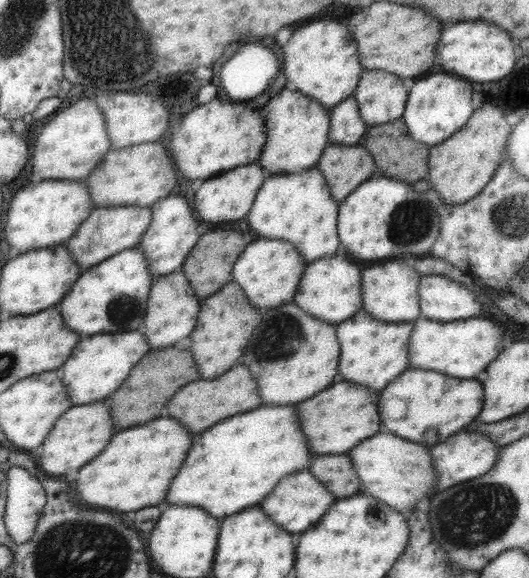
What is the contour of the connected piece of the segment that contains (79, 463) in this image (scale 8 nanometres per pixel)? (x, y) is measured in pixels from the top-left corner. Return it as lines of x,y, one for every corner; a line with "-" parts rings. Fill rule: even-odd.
107,400
80,406
72,405
54,423
48,437
41,444
38,464
46,474
52,474
52,476
62,476
71,468
82,468
85,463
97,458
98,454
108,446
111,436
116,431

